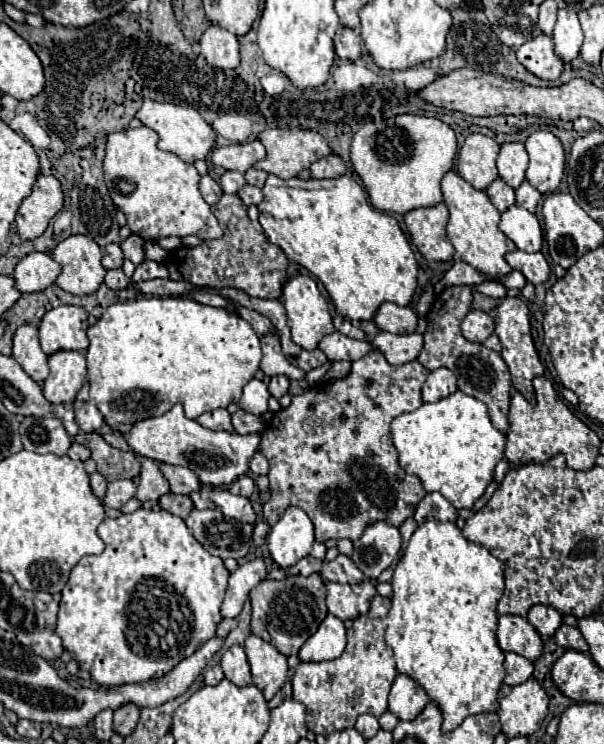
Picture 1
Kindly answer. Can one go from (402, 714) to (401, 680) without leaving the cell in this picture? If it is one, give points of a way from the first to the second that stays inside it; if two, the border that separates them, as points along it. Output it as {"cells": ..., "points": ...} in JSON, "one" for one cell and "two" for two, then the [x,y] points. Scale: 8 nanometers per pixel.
{"cells":"one","points":[[404,697]]}

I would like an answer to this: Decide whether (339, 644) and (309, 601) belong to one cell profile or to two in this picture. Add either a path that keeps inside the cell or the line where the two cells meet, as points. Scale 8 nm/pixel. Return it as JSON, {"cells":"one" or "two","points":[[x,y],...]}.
{"cells":"two","points":[[297,655],[302,645],[316,633],[320,623],[329,614]]}

